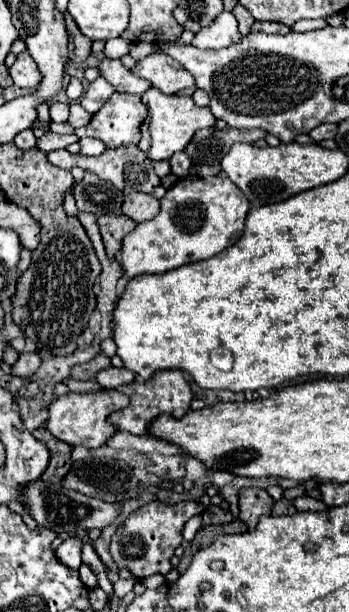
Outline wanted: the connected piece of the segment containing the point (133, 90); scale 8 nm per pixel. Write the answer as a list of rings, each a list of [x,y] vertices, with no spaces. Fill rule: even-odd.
[[[104,58],[104,60],[98,64],[98,70],[100,70],[100,74],[102,74],[118,92],[130,92],[130,94],[142,96],[142,94],[152,86],[152,84],[148,84],[146,80],[132,76],[132,72],[130,72],[120,60]]]

